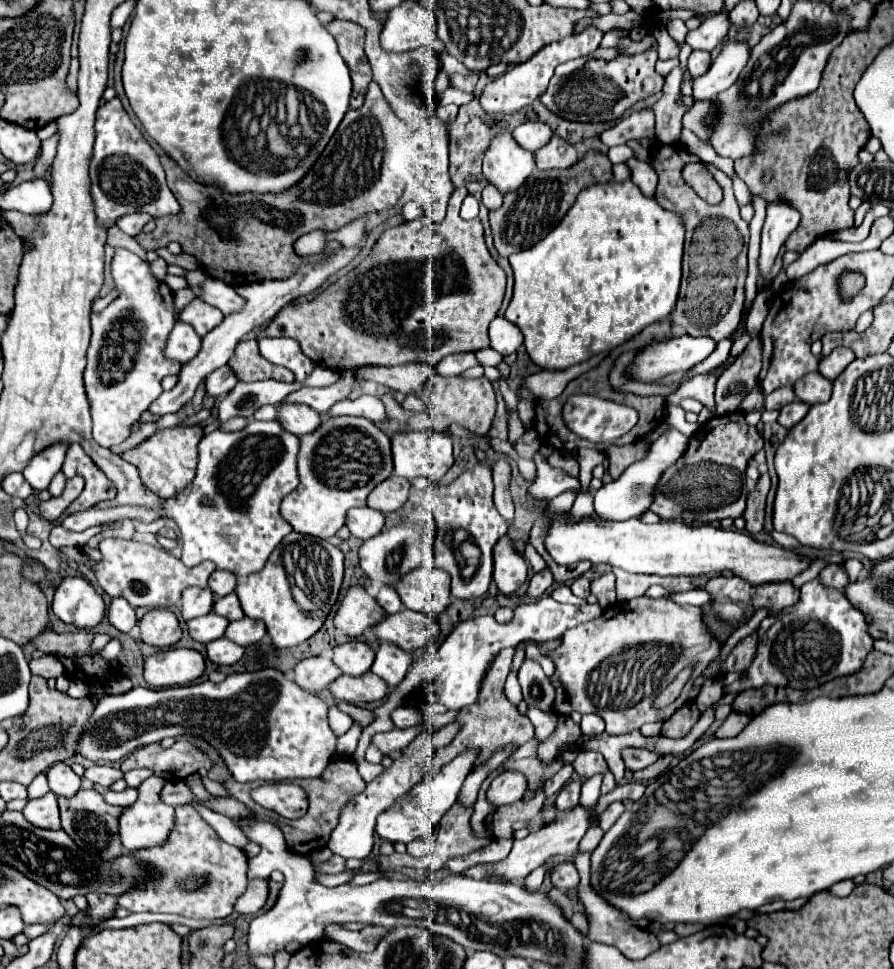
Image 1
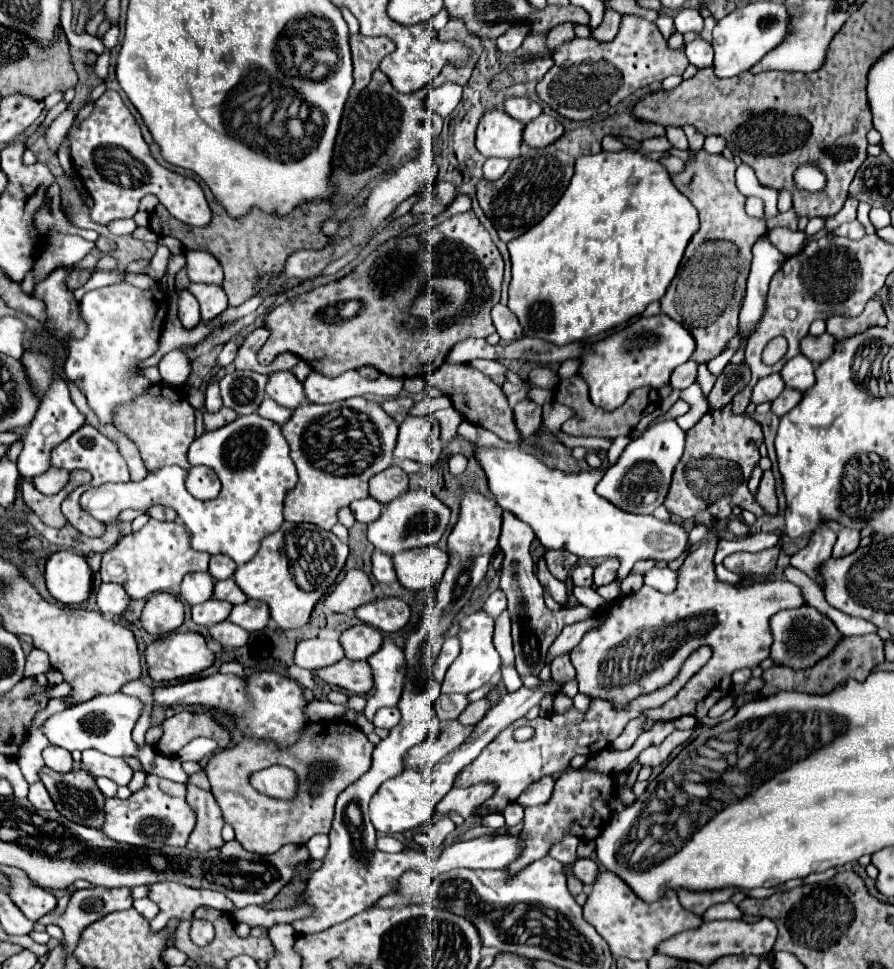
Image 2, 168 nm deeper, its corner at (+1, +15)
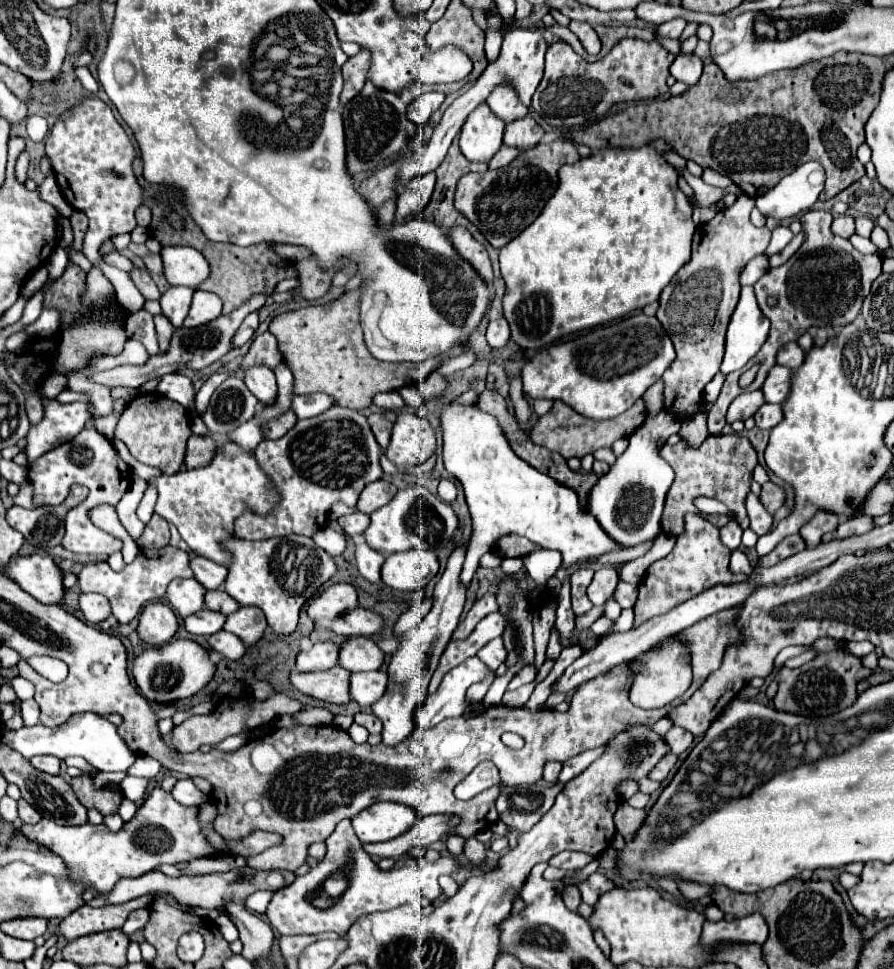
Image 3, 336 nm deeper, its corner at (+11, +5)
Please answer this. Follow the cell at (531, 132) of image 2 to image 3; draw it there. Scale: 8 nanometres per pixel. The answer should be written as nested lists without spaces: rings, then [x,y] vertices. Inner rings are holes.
[[[524,116],[520,120],[514,120],[514,122],[506,124],[504,144],[520,146],[524,150],[524,148],[536,146],[542,136],[544,136],[544,130],[536,124],[536,120],[532,116]]]

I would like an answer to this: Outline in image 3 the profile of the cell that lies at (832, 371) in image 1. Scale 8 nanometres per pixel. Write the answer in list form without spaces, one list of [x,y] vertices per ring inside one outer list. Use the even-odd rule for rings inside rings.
[[[796,342],[784,344],[782,350],[778,350],[778,354],[776,354],[776,364],[786,366],[790,370],[796,370],[802,362],[804,362],[804,350]]]

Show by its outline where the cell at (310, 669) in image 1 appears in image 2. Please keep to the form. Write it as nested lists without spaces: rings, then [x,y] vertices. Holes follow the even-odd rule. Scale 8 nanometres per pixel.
[[[312,638],[304,640],[298,644],[298,656],[294,656],[294,664],[306,670],[318,670],[332,666],[334,662],[344,658],[344,650],[338,640],[322,640],[322,638]]]

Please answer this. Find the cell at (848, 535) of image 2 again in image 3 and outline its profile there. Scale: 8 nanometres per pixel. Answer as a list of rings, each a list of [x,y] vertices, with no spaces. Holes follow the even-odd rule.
[[[858,516],[858,518],[846,520],[844,524],[838,524],[836,536],[840,536],[840,538],[846,538],[846,536],[856,536],[856,534],[870,532],[872,528],[874,528],[874,520],[872,520],[872,516]]]

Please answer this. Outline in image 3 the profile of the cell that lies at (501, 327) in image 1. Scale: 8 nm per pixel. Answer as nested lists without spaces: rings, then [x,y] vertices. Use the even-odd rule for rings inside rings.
[[[506,318],[490,320],[486,338],[488,338],[488,344],[490,344],[492,348],[502,348],[502,346],[506,346],[506,342],[508,342],[508,338],[510,338],[510,326],[508,326]]]

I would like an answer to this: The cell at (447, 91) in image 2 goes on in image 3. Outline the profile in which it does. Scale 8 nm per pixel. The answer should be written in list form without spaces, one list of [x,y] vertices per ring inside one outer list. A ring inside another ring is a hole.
[[[426,92],[422,96],[418,96],[410,106],[408,106],[408,118],[412,122],[416,122],[418,126],[426,126],[432,112],[440,108],[440,104],[444,102],[444,94],[442,92]]]

